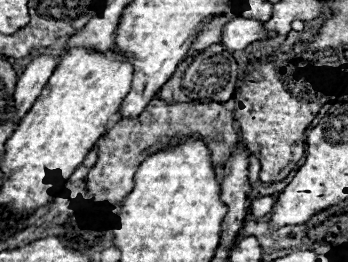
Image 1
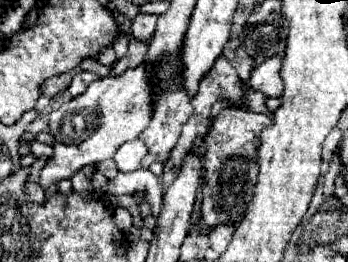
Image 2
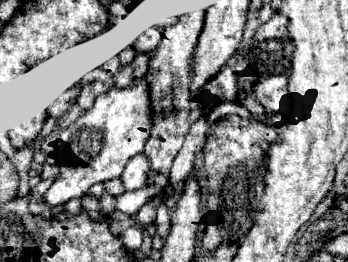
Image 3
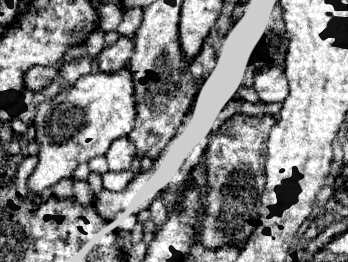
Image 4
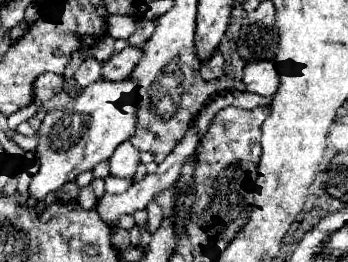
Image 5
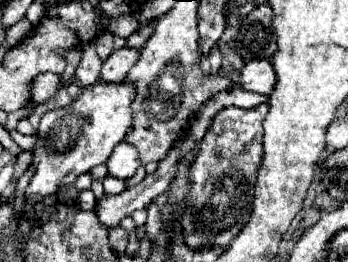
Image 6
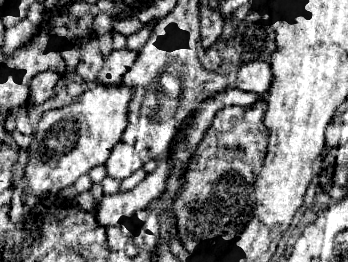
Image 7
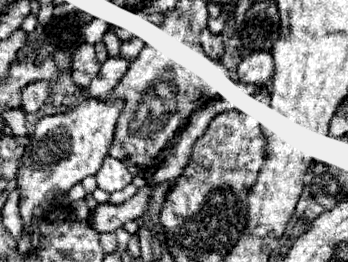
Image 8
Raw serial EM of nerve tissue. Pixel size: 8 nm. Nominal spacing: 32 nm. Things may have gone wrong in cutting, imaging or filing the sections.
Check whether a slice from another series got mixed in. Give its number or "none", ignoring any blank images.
1

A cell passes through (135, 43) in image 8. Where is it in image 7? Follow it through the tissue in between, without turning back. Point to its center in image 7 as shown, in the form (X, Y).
(135, 42)

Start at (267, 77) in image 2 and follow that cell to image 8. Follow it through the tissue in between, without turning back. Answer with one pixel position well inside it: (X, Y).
(257, 69)

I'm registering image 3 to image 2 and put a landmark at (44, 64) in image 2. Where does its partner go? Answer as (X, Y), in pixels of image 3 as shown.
(37, 50)

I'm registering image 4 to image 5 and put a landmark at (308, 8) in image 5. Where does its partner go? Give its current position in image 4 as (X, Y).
(313, 12)

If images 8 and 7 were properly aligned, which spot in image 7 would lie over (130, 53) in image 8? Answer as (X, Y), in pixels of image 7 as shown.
(135, 46)

